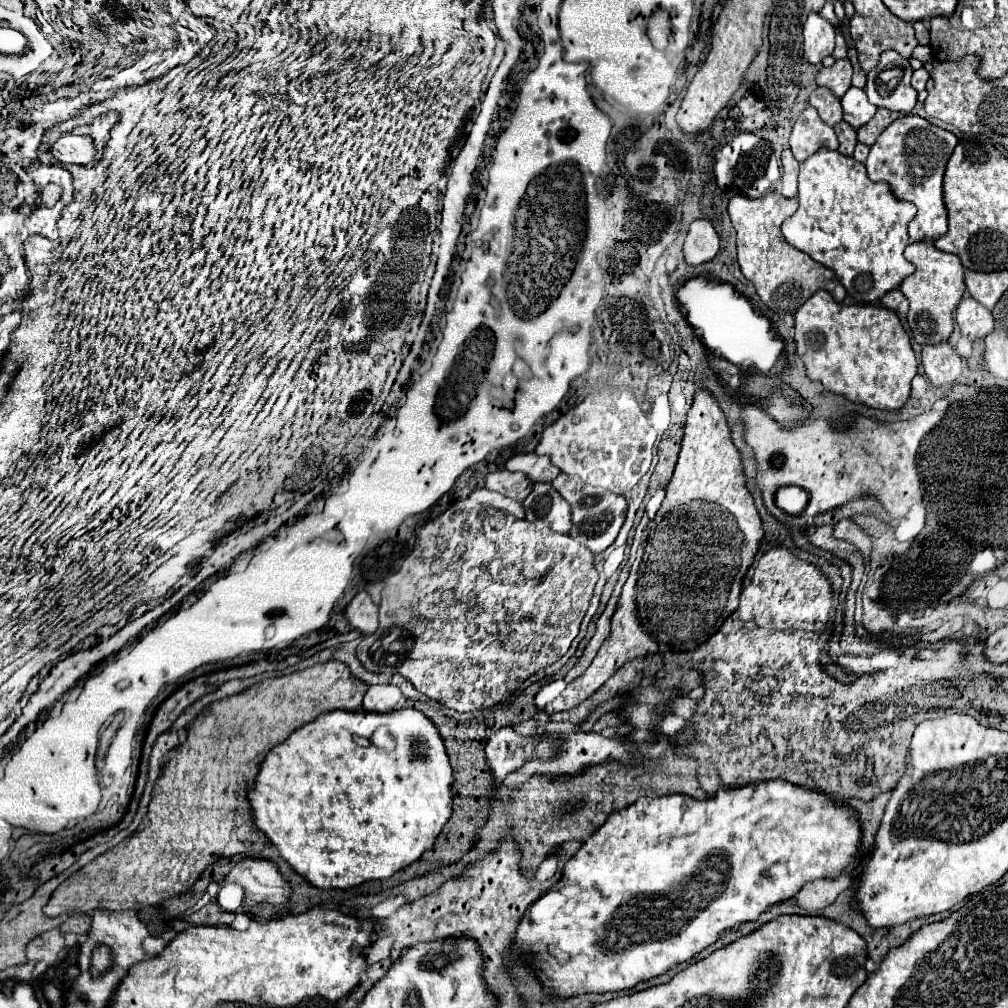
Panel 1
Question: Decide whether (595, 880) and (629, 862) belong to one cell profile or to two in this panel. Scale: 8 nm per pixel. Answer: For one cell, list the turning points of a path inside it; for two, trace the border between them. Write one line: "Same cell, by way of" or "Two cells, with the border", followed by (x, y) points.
Same cell, by way of (612, 875)

